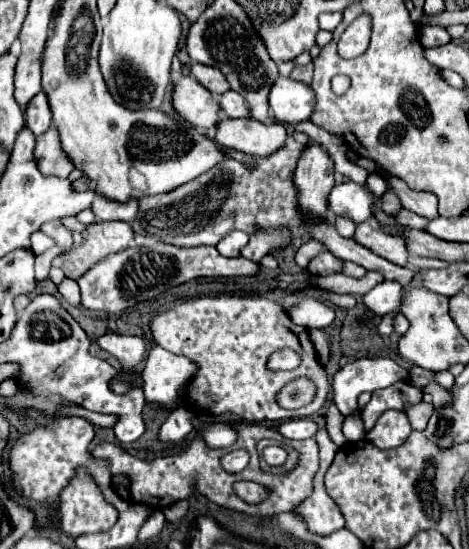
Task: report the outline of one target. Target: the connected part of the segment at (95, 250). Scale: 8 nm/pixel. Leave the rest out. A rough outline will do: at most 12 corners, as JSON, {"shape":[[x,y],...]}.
{"shape":[[128,223],[88,225],[84,243],[54,259],[76,281],[100,259],[130,247]]}

